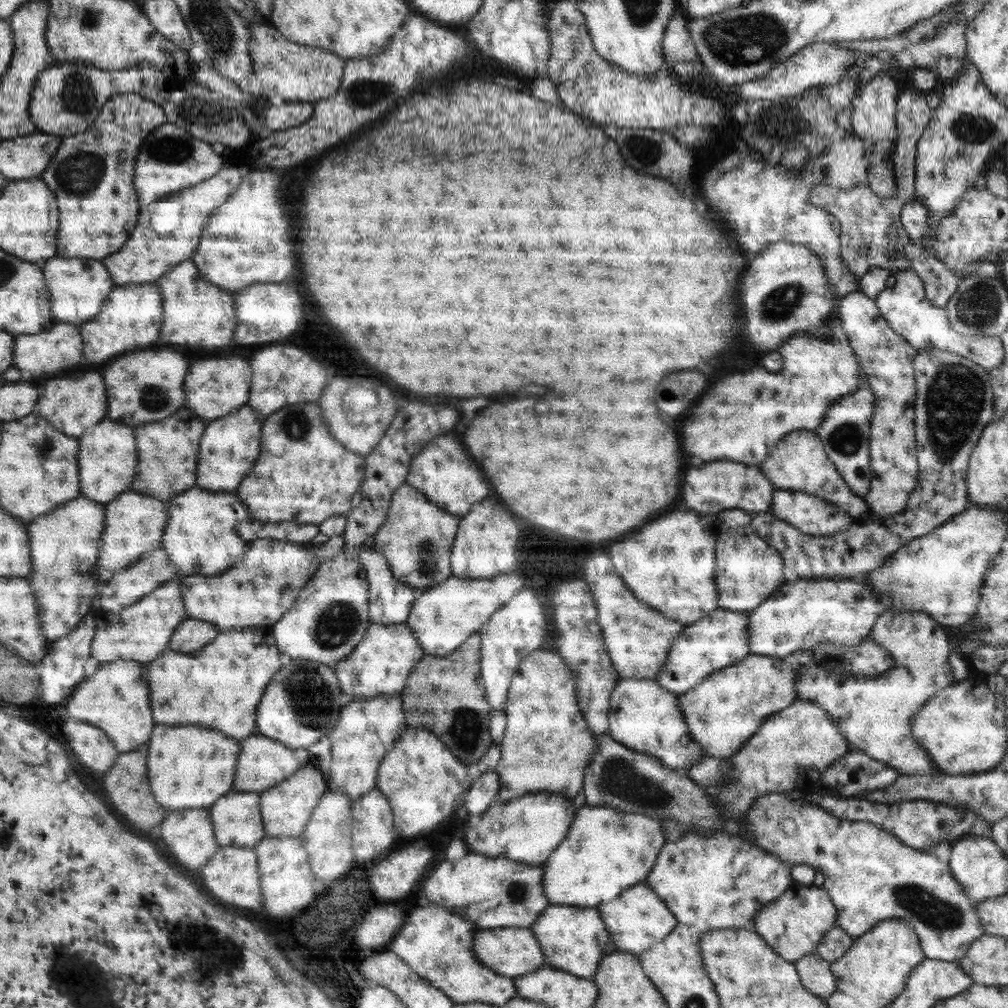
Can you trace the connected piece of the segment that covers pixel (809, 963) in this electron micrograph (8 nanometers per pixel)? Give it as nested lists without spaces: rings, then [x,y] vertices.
[[[810,953],[793,963],[801,986],[815,996],[826,999],[835,988],[829,964],[821,957]]]

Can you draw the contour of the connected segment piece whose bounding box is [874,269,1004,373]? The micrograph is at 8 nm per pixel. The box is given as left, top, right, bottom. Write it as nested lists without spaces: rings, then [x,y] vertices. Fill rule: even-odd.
[[[903,269],[894,275],[893,287],[885,287],[881,290],[874,298],[874,303],[891,330],[901,336],[905,343],[916,352],[925,352],[925,350],[951,352],[955,356],[971,360],[973,364],[981,366],[989,373],[992,370],[1000,369],[1004,351],[998,336],[963,336],[955,332],[950,327],[944,309],[933,306],[926,299],[922,282],[913,269]]]

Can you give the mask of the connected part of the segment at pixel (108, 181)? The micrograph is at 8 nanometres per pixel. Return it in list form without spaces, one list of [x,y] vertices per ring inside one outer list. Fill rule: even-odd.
[[[132,92],[113,95],[100,110],[87,130],[60,139],[55,154],[39,175],[47,188],[55,194],[56,207],[59,210],[55,254],[57,256],[99,261],[117,252],[124,245],[137,222],[137,195],[132,185],[135,156],[143,139],[153,128],[165,123],[166,118],[161,106]]]

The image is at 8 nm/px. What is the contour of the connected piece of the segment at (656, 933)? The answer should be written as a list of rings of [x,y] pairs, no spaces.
[[[643,882],[626,889],[609,902],[598,904],[596,911],[599,913],[617,952],[629,952],[633,956],[639,955],[653,943],[665,938],[678,923],[661,899],[651,892]]]

